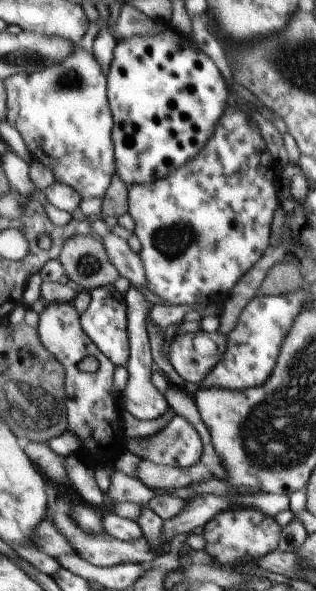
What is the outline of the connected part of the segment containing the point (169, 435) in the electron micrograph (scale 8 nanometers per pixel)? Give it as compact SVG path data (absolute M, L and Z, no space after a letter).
M182 415L174 416L174 419L155 436L142 438L130 438L129 451L134 455L139 455L144 460L153 461L158 464L166 464L175 468L188 469L194 467L196 463L200 463L204 453L203 441L201 435L188 419L184 419Z

